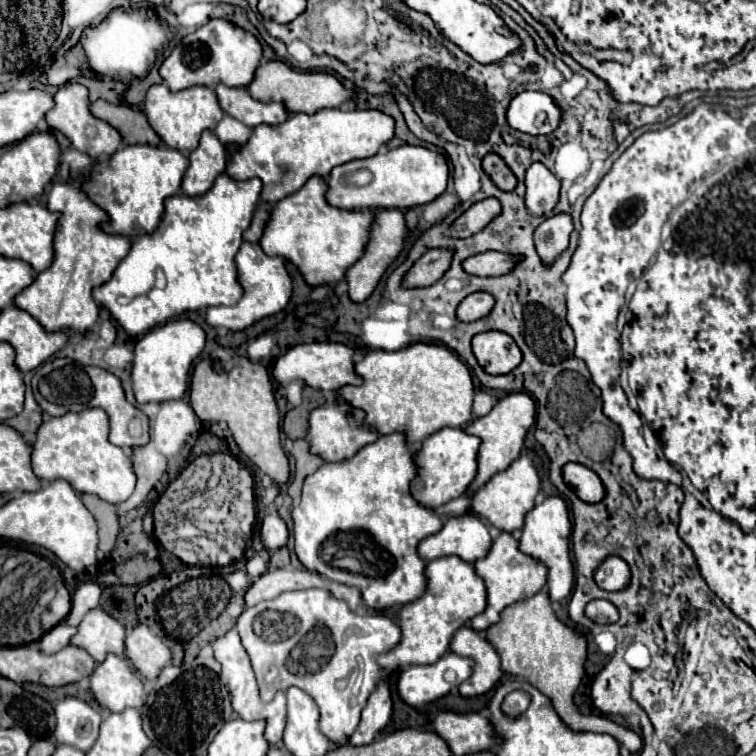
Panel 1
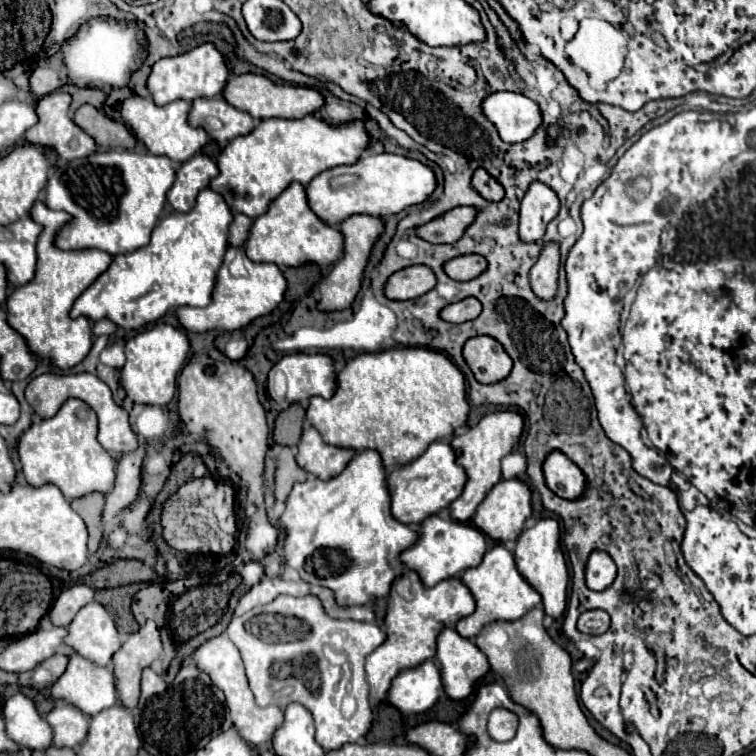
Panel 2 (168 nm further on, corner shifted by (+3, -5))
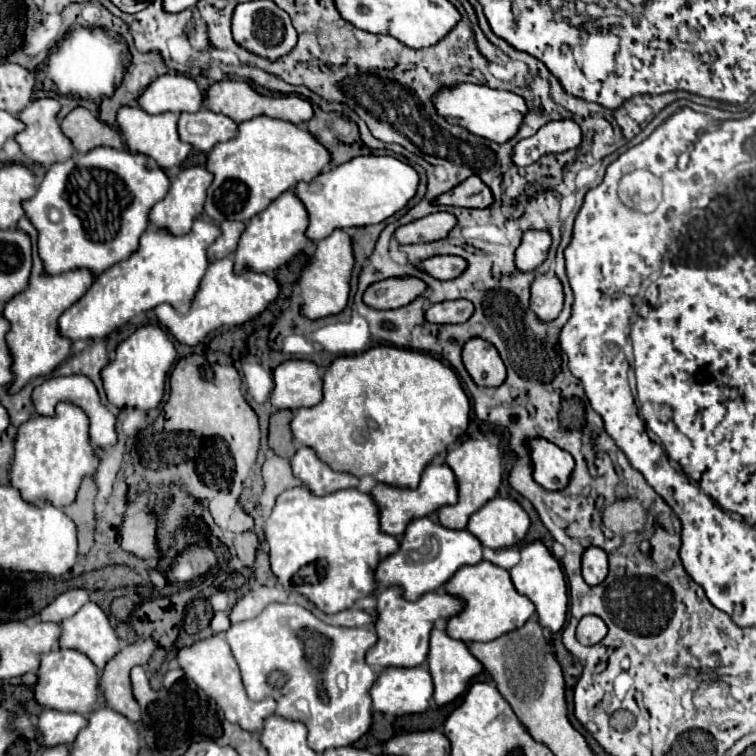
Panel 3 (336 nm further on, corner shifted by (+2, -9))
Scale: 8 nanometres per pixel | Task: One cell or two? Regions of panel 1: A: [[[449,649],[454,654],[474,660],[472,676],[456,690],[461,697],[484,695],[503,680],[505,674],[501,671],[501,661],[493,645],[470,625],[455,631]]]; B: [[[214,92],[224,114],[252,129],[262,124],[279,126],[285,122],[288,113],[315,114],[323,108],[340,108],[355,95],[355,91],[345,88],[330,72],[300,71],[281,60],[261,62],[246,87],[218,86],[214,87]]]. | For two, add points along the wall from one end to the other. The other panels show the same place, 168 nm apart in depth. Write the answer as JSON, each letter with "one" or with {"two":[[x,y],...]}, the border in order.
{"A":"one","B":{"two":[[246,86],[246,90],[253,98],[265,102],[278,101],[288,112]]}}

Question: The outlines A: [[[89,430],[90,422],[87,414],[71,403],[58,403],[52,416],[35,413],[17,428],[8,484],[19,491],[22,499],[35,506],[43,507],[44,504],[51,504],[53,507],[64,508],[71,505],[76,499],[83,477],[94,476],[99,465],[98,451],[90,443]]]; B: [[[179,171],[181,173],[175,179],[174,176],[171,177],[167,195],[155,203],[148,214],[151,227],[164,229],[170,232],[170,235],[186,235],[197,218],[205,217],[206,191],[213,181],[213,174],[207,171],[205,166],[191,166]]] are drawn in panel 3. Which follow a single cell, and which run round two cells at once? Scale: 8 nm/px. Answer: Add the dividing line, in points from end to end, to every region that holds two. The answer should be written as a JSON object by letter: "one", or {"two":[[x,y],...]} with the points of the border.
{"A":"one","B":"one"}

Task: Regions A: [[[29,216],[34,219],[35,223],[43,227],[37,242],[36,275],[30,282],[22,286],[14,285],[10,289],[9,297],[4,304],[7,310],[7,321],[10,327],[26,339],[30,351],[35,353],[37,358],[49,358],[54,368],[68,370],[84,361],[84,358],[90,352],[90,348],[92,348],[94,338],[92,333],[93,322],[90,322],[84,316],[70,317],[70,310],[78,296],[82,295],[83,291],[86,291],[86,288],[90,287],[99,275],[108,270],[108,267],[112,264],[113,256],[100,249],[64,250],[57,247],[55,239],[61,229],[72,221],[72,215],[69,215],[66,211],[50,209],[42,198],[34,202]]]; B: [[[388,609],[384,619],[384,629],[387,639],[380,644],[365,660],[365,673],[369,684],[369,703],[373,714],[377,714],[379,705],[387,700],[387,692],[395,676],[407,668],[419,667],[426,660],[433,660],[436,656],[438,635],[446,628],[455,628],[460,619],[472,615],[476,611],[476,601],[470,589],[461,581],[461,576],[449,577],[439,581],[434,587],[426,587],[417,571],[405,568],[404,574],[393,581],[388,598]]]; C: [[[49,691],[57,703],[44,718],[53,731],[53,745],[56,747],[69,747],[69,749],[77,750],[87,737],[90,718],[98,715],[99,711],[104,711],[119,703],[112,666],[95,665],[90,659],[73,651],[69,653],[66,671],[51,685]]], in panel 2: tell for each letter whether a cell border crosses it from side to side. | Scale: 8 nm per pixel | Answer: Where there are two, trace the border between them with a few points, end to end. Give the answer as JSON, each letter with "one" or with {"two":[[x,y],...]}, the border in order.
{"A":"one","B":"one","C":{"two":[[57,702],[61,701],[76,706],[89,718]]}}

